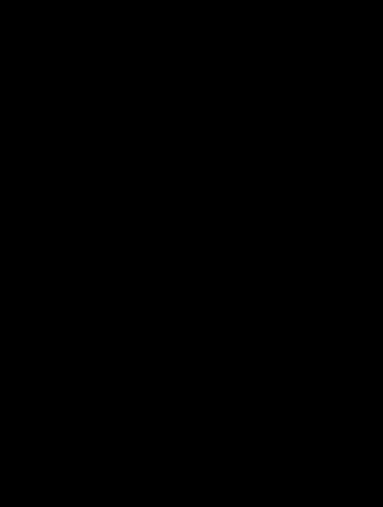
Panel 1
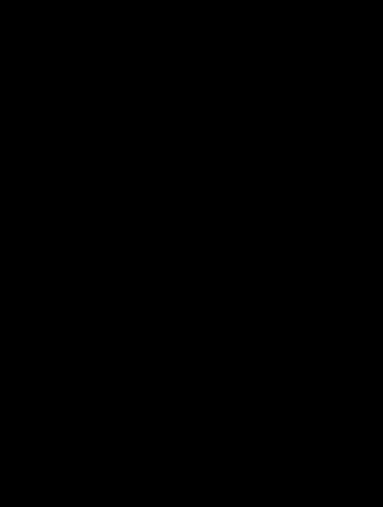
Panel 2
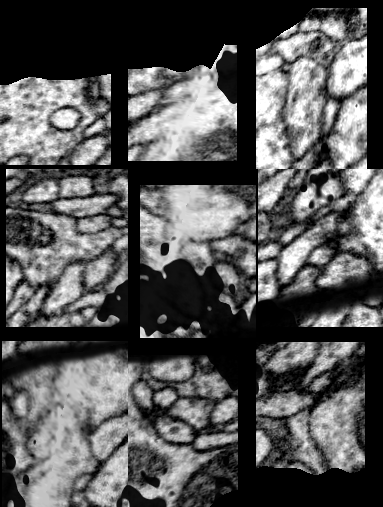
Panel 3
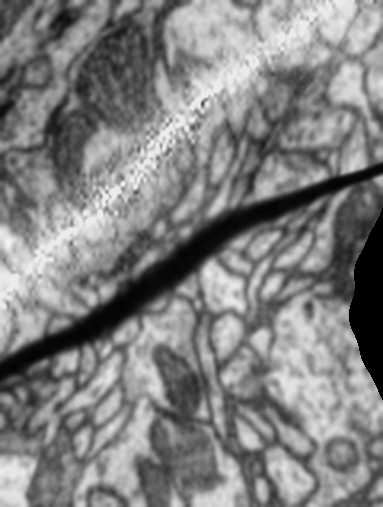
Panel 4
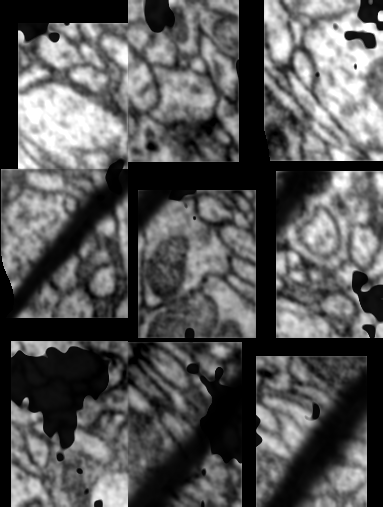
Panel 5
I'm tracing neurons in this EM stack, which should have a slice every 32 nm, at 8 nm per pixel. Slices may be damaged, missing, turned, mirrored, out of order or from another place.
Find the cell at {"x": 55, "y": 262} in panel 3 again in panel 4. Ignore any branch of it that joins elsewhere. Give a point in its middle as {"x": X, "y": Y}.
{"x": 163, "y": 361}

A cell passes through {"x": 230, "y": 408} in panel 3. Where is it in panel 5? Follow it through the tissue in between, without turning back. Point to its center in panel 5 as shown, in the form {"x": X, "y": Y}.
{"x": 381, "y": 191}

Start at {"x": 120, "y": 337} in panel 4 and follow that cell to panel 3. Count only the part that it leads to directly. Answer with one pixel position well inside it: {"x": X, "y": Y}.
{"x": 96, "y": 271}

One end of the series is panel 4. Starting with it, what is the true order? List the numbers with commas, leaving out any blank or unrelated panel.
4, 5, 3

